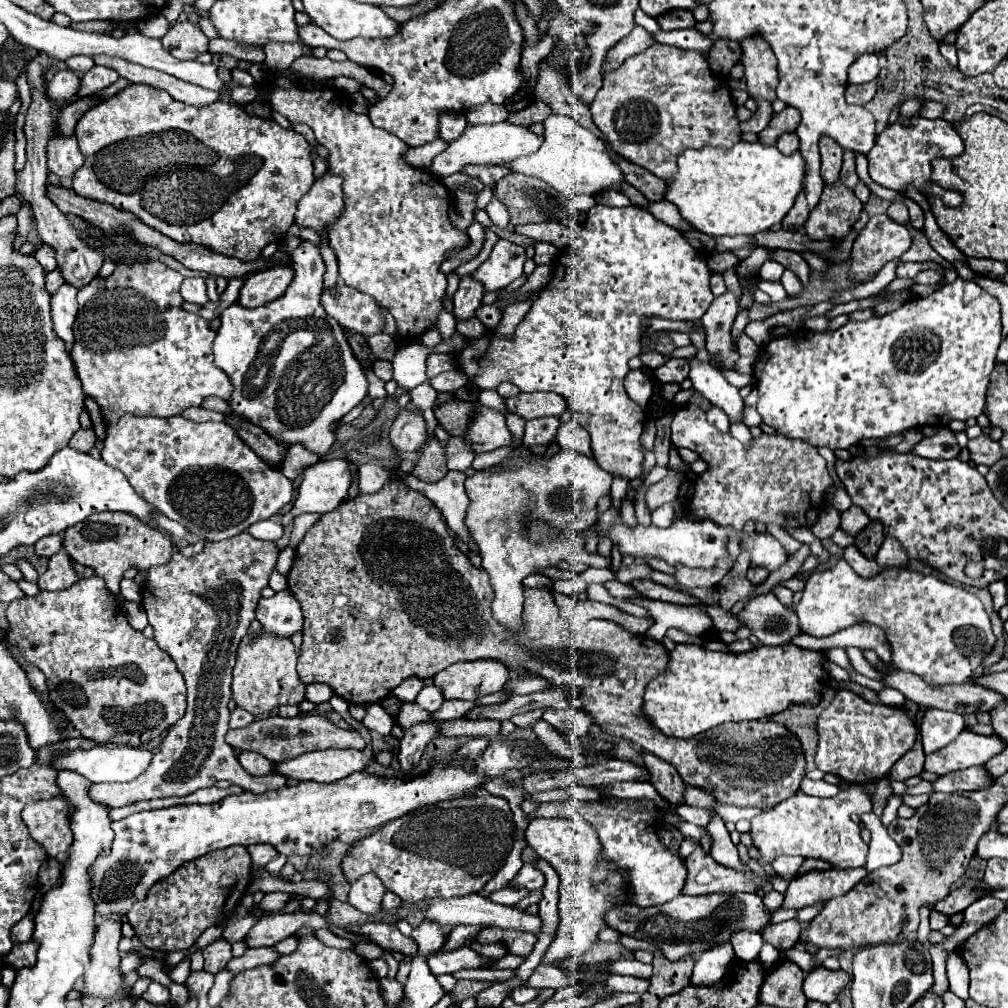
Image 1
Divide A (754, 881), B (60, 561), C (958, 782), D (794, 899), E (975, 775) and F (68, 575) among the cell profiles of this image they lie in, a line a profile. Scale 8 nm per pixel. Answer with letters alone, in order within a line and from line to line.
A
B F
C E
D

